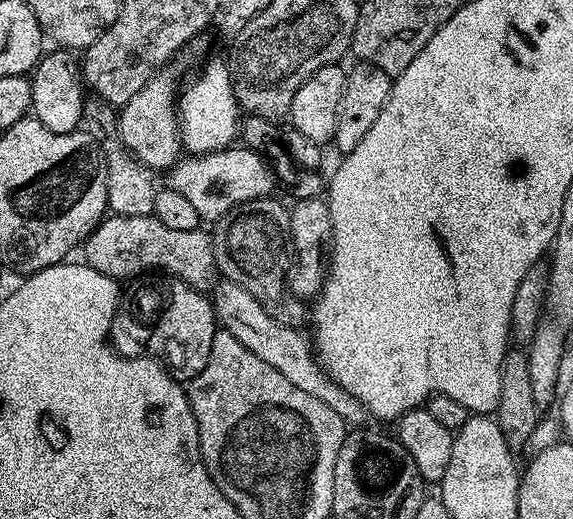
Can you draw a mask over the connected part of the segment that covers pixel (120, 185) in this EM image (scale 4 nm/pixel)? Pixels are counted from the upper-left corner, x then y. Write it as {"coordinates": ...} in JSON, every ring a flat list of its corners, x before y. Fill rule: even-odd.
{"coordinates":[[101,99,93,100,85,102,84,125,89,132,99,139,110,137,107,141,101,142,102,152,106,154,106,203,109,212,120,217,127,217,128,215,151,216,159,190,159,186,154,185,155,170,137,161,115,136,118,127,115,106,107,105]]}

